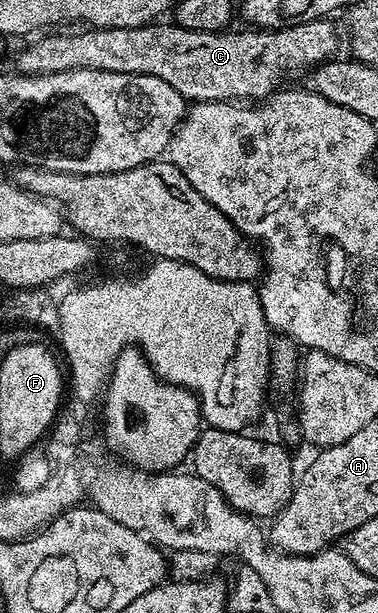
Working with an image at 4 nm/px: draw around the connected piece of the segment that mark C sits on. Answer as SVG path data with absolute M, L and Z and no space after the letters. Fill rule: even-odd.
M326 17L309 18L309 19L303 19L301 21L294 21L291 22L289 25L283 25L273 29L246 29L250 31L232 31L233 29L225 29L225 30L214 31L214 32L202 32L200 29L182 28L178 26L174 21L168 21L168 23L162 23L163 21L151 21L149 23L143 23L142 26L140 27L90 27L89 29L82 29L86 31L62 31L66 29L58 29L55 30L58 31L55 33L55 35L46 35L43 37L43 39L38 39L35 41L35 43L30 43L27 45L27 47L24 48L23 51L20 52L18 55L17 70L27 75L47 75L48 73L54 73L56 71L71 71L72 69L100 69L101 71L111 71L112 73L136 73L137 75L155 75L156 77L160 77L162 81L168 81L168 85L172 85L172 89L176 89L179 93L182 94L183 99L187 101L203 101L207 103L211 103L216 99L221 99L223 101L261 101L275 94L275 92L277 92L279 88L283 86L282 78L284 78L285 75L289 73L289 71L303 70L302 72L305 72L307 69L312 69L316 67L316 65L323 63L326 60L329 60L331 56L333 56L335 52L337 52L334 50L336 50L338 47L338 31L336 28L333 27L332 24L329 23L329 21L330 19Z

